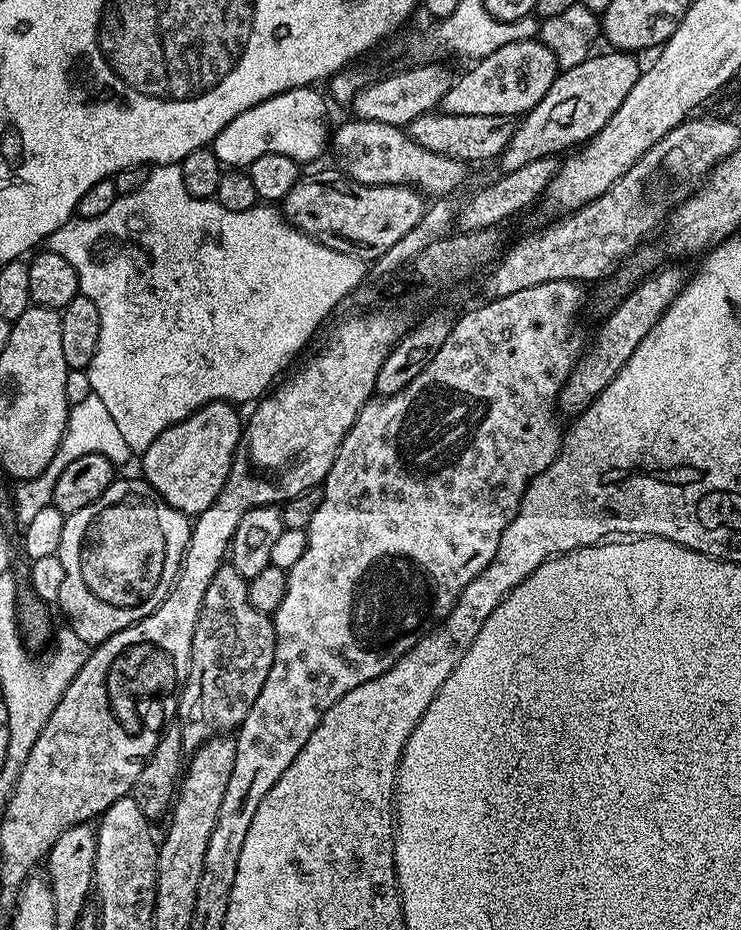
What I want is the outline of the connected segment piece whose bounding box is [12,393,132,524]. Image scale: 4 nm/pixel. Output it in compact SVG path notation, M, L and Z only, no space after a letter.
M91 393L84 400L71 405L63 440L43 474L35 476L33 479L19 481L15 485L16 490L13 489L12 500L14 514L16 518L18 516L19 523L29 522L39 511L44 510L46 505L52 503L54 485L58 482L58 477L62 471L66 470L66 466L70 466L70 463L74 462L75 459L92 453L102 454L114 466L120 466L132 458L126 438L119 432L114 418L111 417L107 407L103 405L102 398Z

